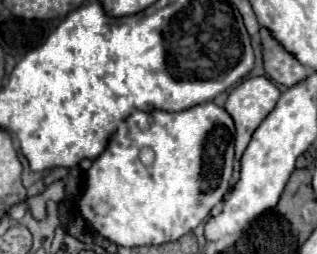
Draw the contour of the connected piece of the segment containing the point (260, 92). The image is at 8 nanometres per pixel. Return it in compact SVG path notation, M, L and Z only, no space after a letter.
M266 76L246 78L226 98L226 112L236 124L236 156L234 156L234 178L230 190L234 190L240 178L240 158L260 122L272 112L280 98L278 88Z

